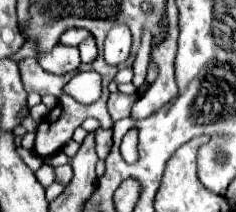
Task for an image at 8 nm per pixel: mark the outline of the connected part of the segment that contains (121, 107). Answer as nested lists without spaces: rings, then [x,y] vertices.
[[[121,92],[111,94],[107,106],[109,106],[109,110],[111,110],[113,120],[127,118],[129,112],[131,112],[131,106],[137,102],[137,98],[139,98],[139,96],[125,96],[125,94],[121,94]]]

